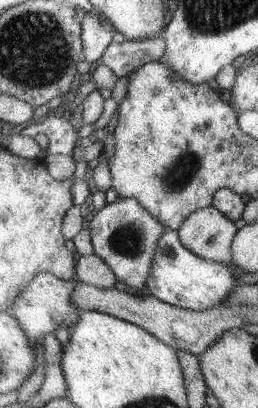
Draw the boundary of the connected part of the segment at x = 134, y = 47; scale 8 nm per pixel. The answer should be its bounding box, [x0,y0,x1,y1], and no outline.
[101,37,165,79]

